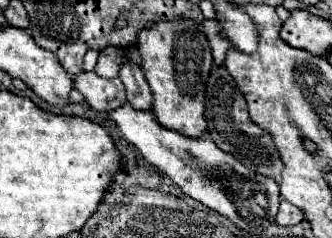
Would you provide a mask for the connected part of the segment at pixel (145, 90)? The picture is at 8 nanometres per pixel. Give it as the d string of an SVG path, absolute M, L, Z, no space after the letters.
M124 61L120 65L118 77L122 79L126 87L126 99L134 109L150 109L152 107L152 91L144 79L144 73L140 67L132 61Z

